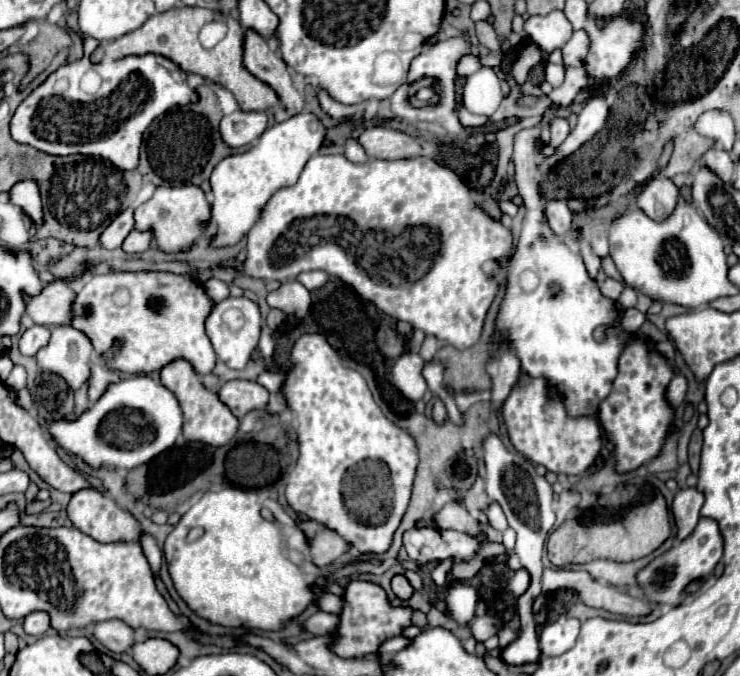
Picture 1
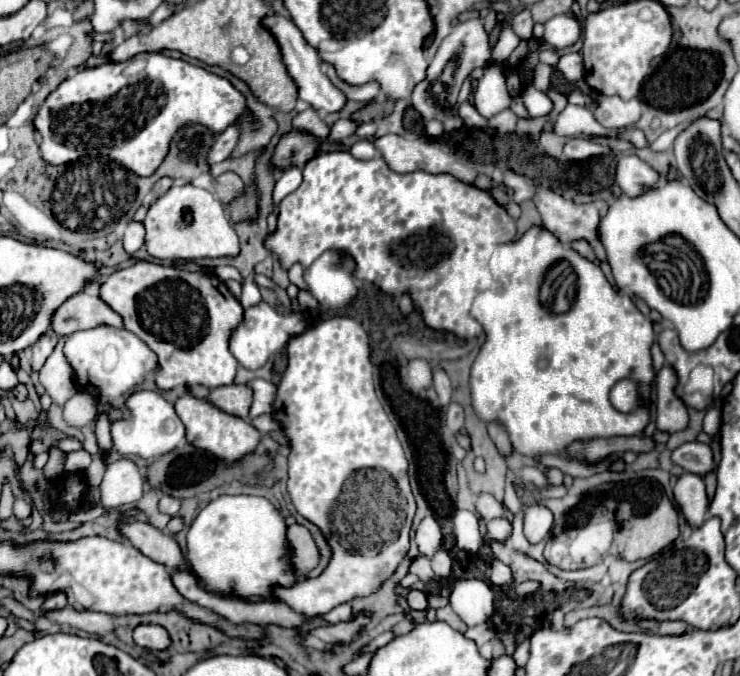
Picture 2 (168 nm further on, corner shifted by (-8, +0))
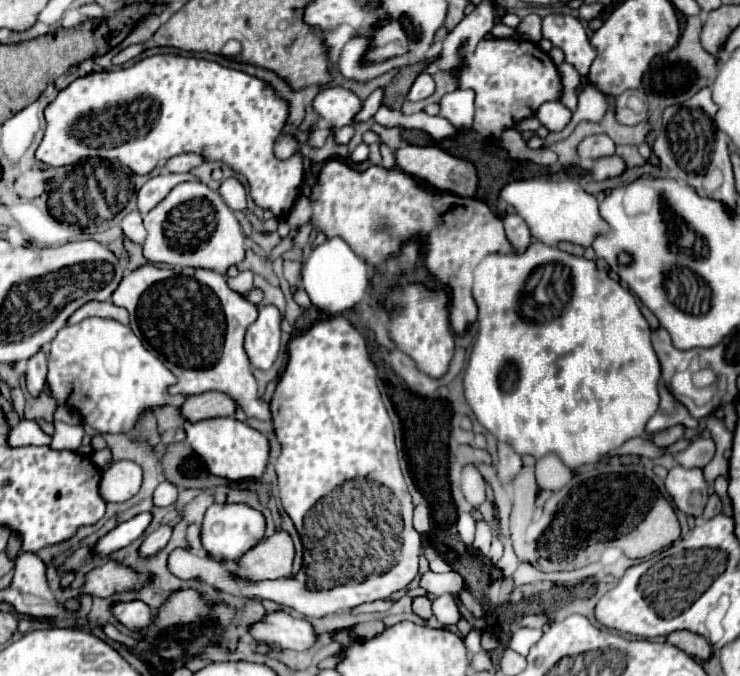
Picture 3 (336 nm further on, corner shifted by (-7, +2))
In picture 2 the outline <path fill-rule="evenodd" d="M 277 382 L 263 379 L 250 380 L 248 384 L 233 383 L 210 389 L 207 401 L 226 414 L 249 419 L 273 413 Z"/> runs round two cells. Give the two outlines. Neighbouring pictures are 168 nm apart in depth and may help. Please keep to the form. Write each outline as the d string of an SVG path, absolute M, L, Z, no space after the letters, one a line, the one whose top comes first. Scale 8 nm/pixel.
M263 379L250 380L246 386L253 392L252 417L273 413L273 401L277 392L277 382Z
M233 383L210 389L207 401L226 414L249 419L252 416L253 392L245 384Z

